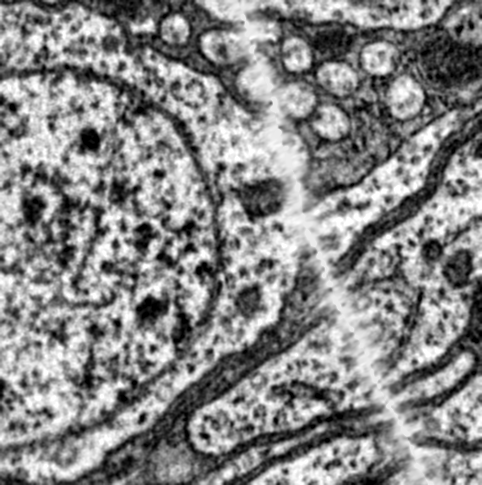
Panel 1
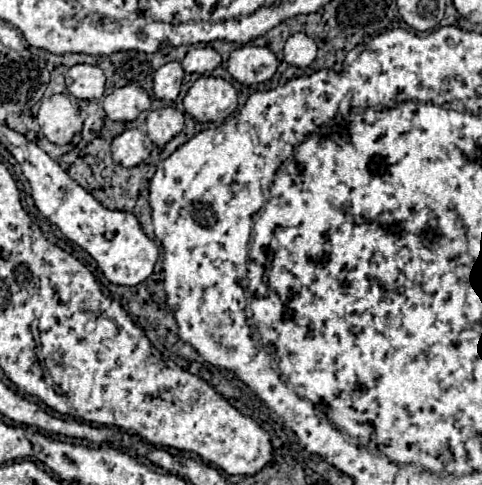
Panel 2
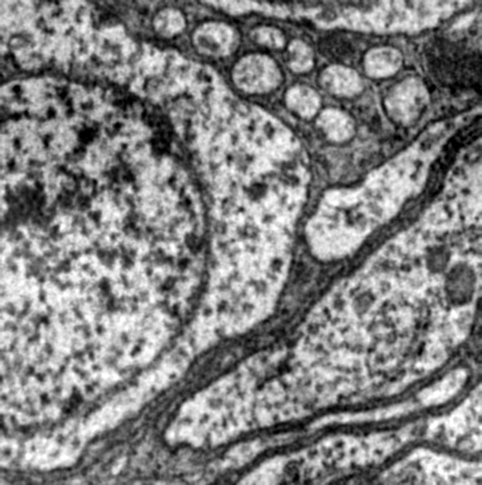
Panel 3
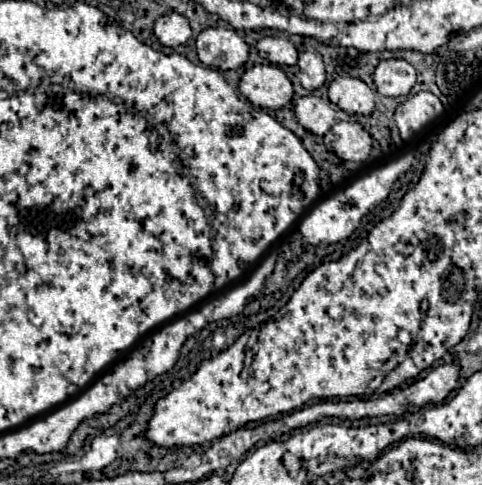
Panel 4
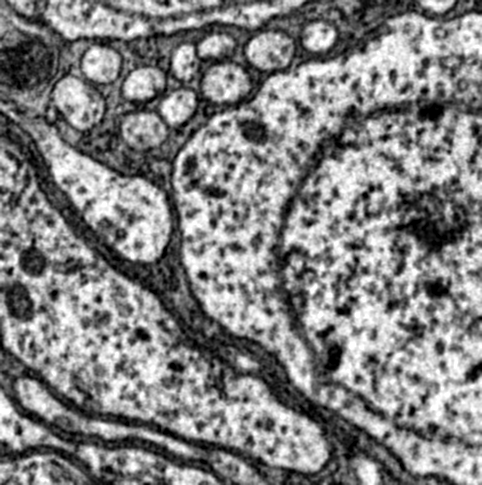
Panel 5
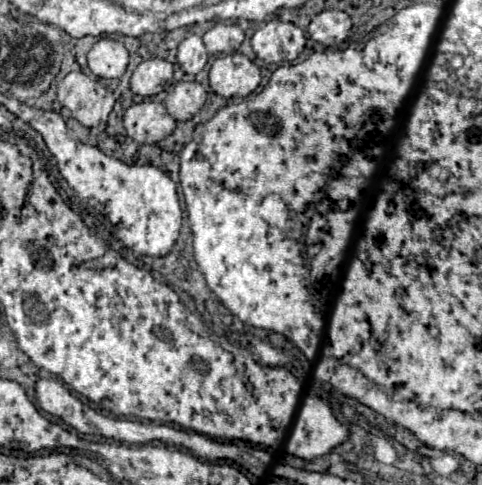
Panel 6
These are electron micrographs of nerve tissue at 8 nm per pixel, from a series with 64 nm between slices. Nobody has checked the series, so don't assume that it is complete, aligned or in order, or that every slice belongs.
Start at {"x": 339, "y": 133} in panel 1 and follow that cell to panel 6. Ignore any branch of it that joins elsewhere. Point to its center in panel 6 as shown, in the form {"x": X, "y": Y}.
{"x": 146, "y": 123}

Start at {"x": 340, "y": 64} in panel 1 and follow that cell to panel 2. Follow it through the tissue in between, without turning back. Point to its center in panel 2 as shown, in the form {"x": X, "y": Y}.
{"x": 124, "y": 105}

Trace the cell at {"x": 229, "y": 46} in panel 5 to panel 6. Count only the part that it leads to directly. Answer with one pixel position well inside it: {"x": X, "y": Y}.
{"x": 222, "y": 39}

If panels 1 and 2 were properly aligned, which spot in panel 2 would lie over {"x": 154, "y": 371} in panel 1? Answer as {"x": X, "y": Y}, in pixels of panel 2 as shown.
{"x": 301, "y": 392}

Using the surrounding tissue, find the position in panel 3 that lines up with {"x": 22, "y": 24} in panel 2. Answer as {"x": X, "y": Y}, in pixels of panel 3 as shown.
{"x": 449, "y": 10}

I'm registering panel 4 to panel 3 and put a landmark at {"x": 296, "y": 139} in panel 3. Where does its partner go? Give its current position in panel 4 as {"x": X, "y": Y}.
{"x": 306, "y": 154}

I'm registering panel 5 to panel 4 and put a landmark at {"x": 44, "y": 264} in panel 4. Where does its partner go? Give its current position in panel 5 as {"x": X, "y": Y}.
{"x": 440, "y": 270}

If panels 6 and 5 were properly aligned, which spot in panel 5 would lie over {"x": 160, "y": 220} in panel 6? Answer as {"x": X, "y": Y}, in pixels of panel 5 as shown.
{"x": 150, "y": 225}

